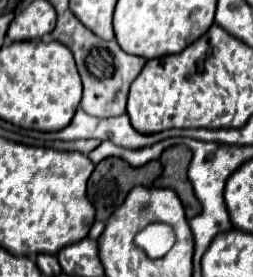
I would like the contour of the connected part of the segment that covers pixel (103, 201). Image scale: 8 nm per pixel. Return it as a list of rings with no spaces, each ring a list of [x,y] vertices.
[[[117,157],[103,159],[95,167],[87,185],[87,195],[97,211],[97,221],[105,223],[135,185],[151,187],[161,173],[163,165],[159,161],[135,169]]]

